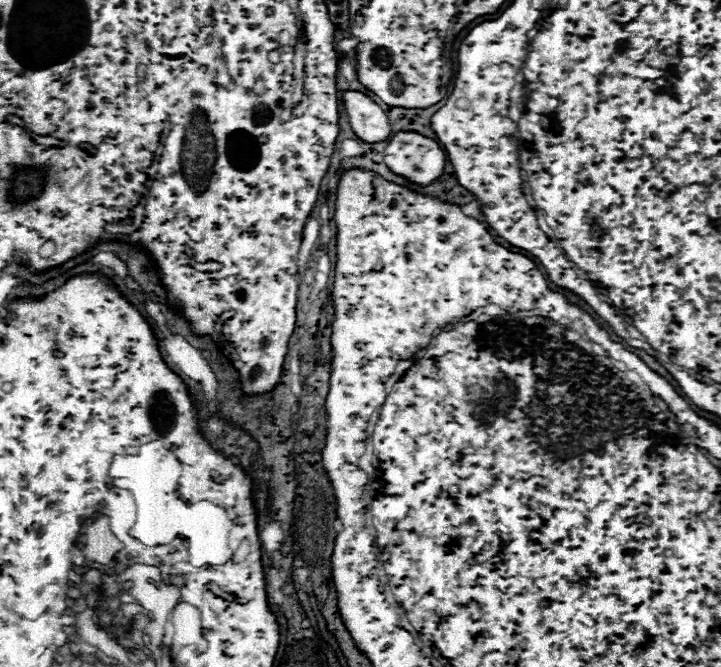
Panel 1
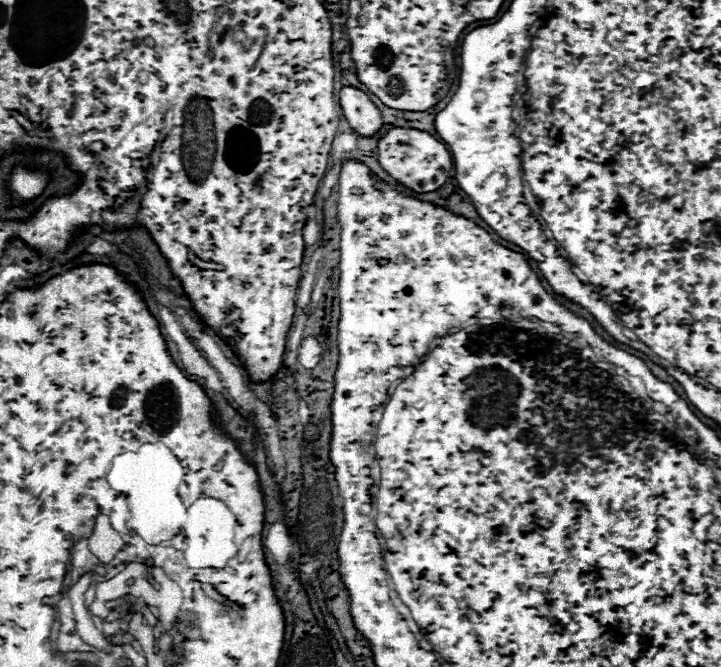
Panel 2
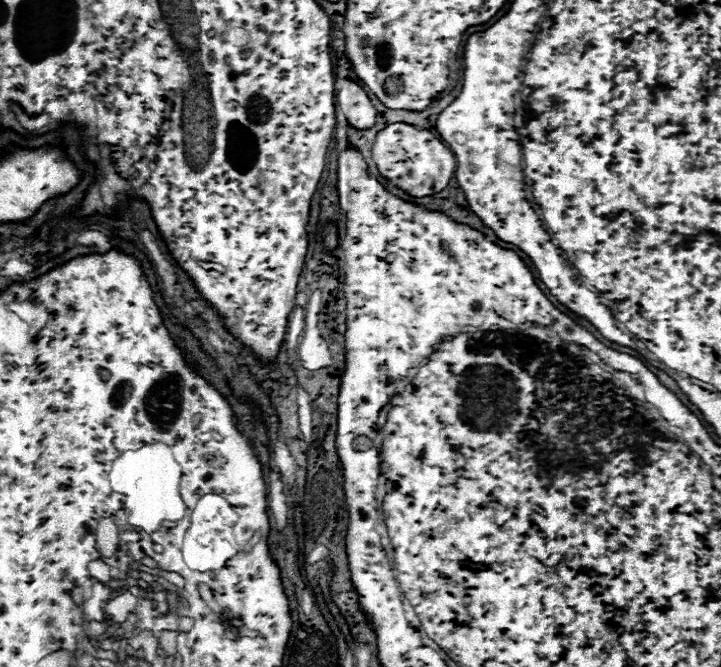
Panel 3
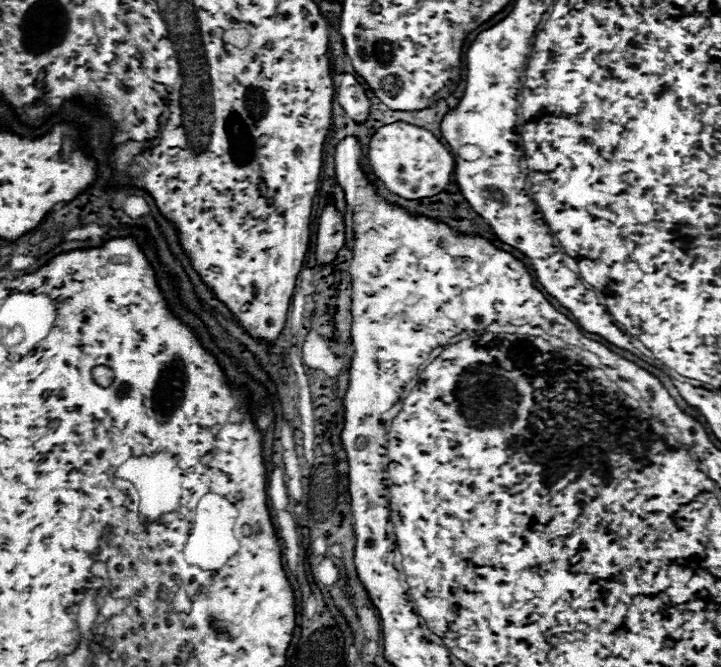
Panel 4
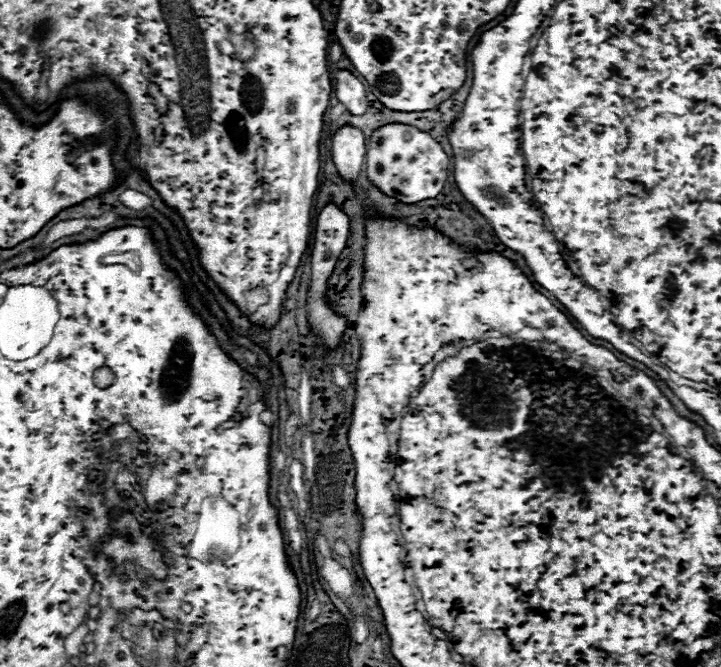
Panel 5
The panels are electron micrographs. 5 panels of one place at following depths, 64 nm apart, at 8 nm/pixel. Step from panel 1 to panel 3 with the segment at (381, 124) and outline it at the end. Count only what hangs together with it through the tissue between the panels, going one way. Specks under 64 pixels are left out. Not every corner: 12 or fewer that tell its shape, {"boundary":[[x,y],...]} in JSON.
{"boundary":[[342,80],[336,102],[354,128],[376,118],[366,90]]}

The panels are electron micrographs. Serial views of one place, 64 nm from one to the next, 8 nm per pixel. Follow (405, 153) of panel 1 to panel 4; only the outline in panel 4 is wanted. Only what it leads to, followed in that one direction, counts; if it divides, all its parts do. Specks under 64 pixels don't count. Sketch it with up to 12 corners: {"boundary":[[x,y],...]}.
{"boundary":[[394,122],[368,146],[396,196],[440,194],[454,156],[432,132]]}

